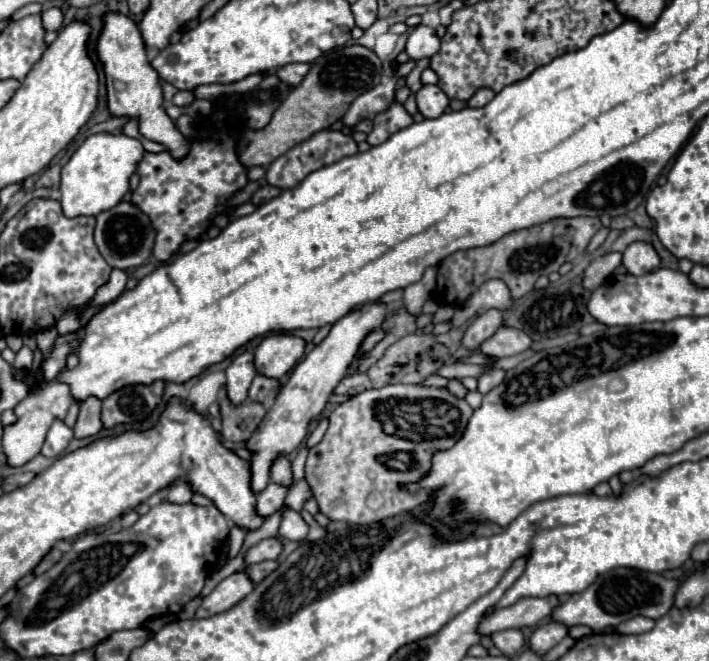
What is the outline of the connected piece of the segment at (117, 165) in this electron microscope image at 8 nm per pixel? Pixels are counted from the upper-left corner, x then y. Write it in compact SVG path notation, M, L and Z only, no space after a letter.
M122 133L90 135L62 169L60 203L62 203L64 215L68 217L92 215L94 217L100 211L114 207L128 193L130 177L136 171L142 157L144 157L144 149L138 139L130 139Z

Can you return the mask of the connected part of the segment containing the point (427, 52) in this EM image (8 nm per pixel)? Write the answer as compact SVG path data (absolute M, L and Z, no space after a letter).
M420 23L410 31L406 45L406 53L410 55L410 59L418 61L422 57L432 57L438 49L440 49L440 37L432 27Z

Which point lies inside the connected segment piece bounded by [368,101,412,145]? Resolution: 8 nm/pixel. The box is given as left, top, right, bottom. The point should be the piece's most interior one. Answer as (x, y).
(395, 118)

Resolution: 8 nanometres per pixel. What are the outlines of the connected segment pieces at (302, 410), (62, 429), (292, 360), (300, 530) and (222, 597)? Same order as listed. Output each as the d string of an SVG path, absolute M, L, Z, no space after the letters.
M378 301L366 303L360 309L352 309L342 319L338 319L332 325L330 333L324 337L324 341L320 345L316 345L294 367L288 383L282 387L280 395L276 397L276 403L268 409L260 427L256 429L256 435L252 435L252 439L246 443L246 447L254 453L250 459L250 469L252 469L252 489L256 493L260 493L268 485L270 465L272 465L274 457L280 453L294 451L306 439L308 423L324 411L330 393L340 383L340 379L344 379L350 363L354 361L356 353L362 347L362 341L382 325L386 311L388 311L388 305L378 303Z
M56 419L56 421L50 425L48 433L46 433L46 441L44 441L40 453L42 453L44 457L58 457L58 455L64 453L64 449L68 447L68 443L70 443L72 437L74 437L72 429L66 427L64 421Z
M274 333L260 341L260 345L254 351L254 365L256 371L266 377L282 377L288 373L304 355L306 341L288 335L288 333Z
M286 511L286 513L284 513L284 519L282 519L282 523L280 523L278 535L284 537L284 539L288 539L288 541L296 541L296 543L298 543L298 541L304 541L304 539L306 539L306 535L308 535L308 525L306 525L306 521L300 517L300 513L296 513L296 511Z
M244 571L232 573L228 579L218 583L218 587L208 597L204 597L204 603L196 611L196 619L204 619L204 617L212 617L216 613L228 611L240 599L244 599L244 595L248 595L248 591L252 591L252 587L254 585Z

